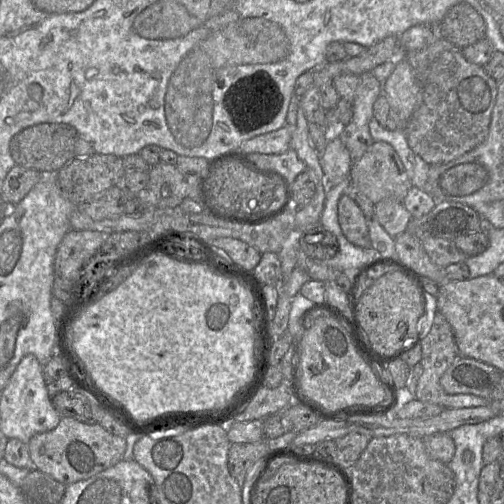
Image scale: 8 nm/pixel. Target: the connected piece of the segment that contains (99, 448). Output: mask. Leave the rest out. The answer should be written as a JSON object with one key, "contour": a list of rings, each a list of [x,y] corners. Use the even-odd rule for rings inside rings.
{"contour":[[[61,417],[54,429],[34,435],[28,442],[28,449],[34,468],[69,485],[88,479],[123,460],[126,440],[109,433],[99,423],[85,424],[71,417]]]}

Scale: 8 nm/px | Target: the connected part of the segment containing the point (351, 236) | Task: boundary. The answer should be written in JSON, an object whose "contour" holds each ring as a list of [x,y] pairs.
{"contour":[[[346,194],[338,202],[338,220],[349,242],[363,249],[372,248],[364,214],[357,203]]]}

